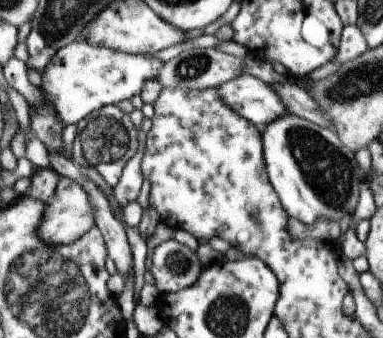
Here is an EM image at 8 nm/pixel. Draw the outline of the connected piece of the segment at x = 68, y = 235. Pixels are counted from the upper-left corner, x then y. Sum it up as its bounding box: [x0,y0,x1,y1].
[36,177,94,245]

